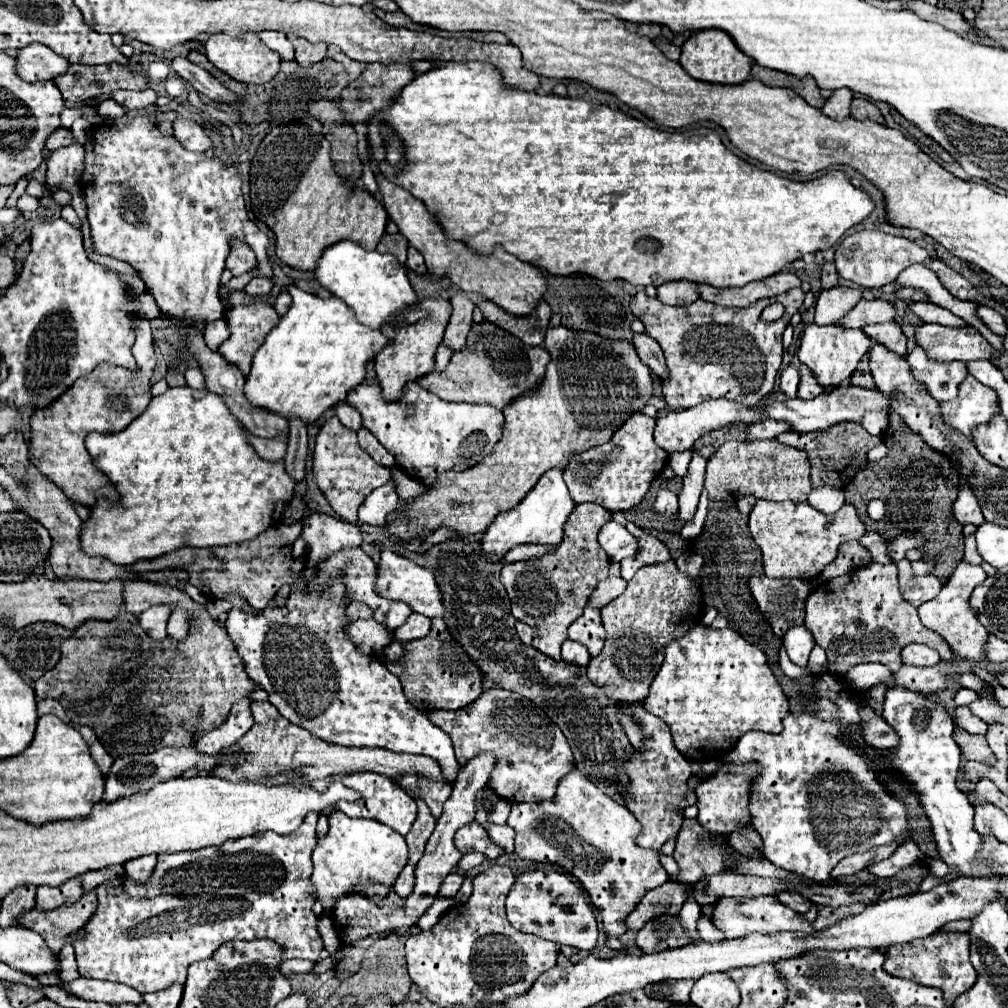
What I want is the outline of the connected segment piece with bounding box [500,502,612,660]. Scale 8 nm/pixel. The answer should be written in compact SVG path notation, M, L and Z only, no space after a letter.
M578 504L572 512L572 516L566 522L566 530L564 530L564 540L560 546L556 546L556 552L550 552L544 558L536 558L536 560L524 560L524 562L512 562L512 564L504 564L502 566L502 584L512 600L512 614L516 620L528 624L534 630L534 640L532 646L540 652L544 652L546 656L560 660L560 646L562 642L568 638L566 630L568 626L580 618L580 614L584 612L584 606L588 602L590 592L596 588L596 584L604 578L608 578L608 566L610 566L610 558L604 554L604 550L598 544L598 532L600 528L612 520L612 514L598 506L598 504Z

